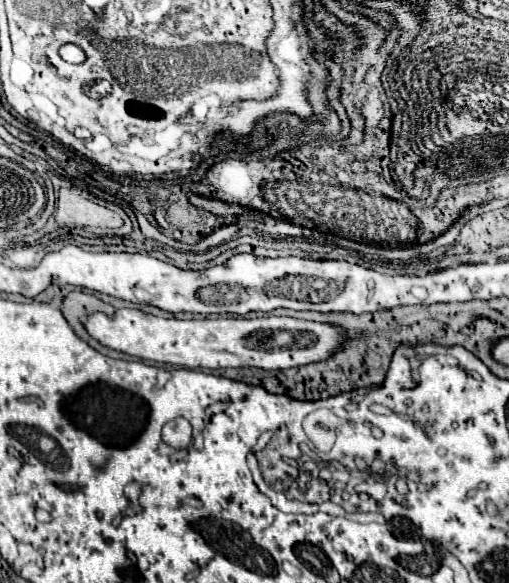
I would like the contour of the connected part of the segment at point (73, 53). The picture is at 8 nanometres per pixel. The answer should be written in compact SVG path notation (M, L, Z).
M75 43L63 45L63 47L61 47L61 57L63 57L67 63L83 63L83 61L87 59L85 51L83 51L79 45L75 45Z

